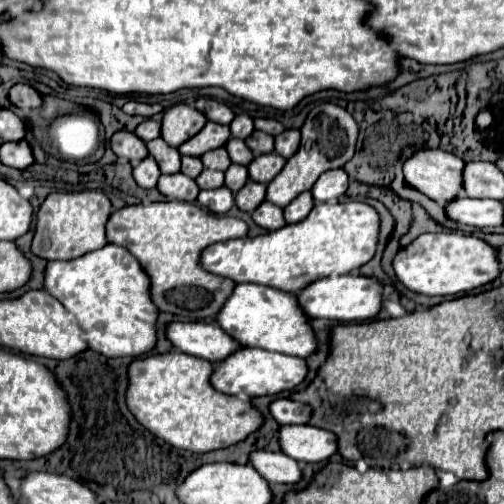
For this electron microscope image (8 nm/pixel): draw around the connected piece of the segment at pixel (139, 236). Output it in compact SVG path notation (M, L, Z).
M161 201L161 203L139 203L117 209L107 221L107 241L121 245L135 255L143 271L149 275L149 295L153 305L163 313L191 317L199 321L213 319L235 283L225 277L211 275L199 267L199 253L215 241L227 241L247 235L247 225L229 215L213 215L193 203L183 201Z

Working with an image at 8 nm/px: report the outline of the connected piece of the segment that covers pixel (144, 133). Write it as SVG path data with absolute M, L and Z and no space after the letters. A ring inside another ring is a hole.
M145 119L137 125L135 129L135 135L141 137L143 141L151 141L151 139L157 139L159 137L159 131L161 131L161 123L159 119Z

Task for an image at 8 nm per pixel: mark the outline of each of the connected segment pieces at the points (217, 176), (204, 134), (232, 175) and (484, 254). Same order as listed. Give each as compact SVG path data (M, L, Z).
M203 169L195 181L197 181L199 189L217 189L223 185L223 171Z
M207 123L195 137L191 137L189 141L185 141L179 147L181 155L195 155L201 157L203 153L223 147L225 141L229 139L229 127L227 125L217 125L217 123Z
M231 163L229 169L225 171L225 187L229 187L233 193L237 193L245 185L247 179L249 179L247 167L243 167L243 165Z
M457 231L425 233L395 255L393 271L409 291L421 295L455 295L481 287L499 275L499 263L493 251L495 249L491 245L473 235L463 235Z

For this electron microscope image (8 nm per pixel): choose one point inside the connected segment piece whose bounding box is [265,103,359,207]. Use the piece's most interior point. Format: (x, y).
(328, 136)

